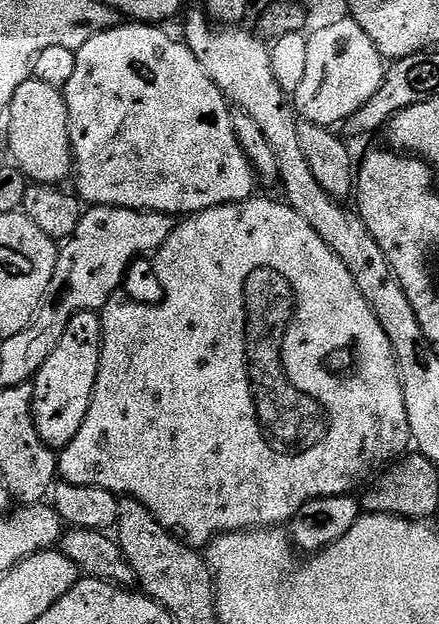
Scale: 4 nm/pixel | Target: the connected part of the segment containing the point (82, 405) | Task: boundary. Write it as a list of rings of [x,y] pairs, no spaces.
[[[78,312],[69,320],[59,346],[51,358],[33,377],[33,417],[39,438],[48,448],[60,450],[68,446],[79,434],[91,406],[95,382],[101,361],[101,317],[96,312]]]

